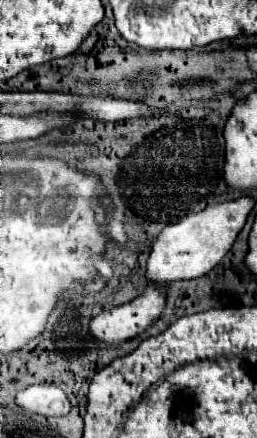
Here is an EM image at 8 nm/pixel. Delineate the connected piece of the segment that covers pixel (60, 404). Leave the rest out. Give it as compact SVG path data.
M33 384L17 394L17 404L23 410L43 416L65 416L71 410L67 394L55 384Z

